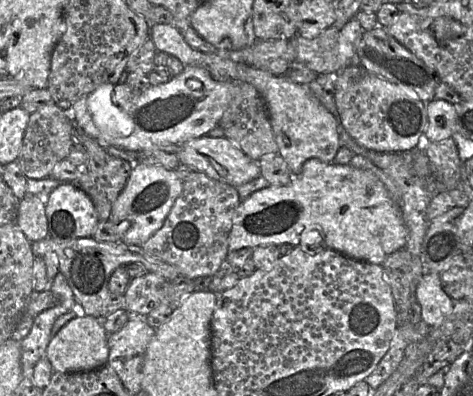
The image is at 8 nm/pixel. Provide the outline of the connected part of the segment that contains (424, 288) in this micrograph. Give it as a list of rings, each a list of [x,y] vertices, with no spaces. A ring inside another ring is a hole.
[[[425,272],[416,285],[415,295],[421,321],[430,329],[441,326],[453,312],[454,301],[442,289],[438,273]]]

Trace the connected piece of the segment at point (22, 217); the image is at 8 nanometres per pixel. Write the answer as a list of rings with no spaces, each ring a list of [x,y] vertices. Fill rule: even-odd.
[[[26,195],[18,204],[16,224],[30,242],[49,236],[44,197]]]

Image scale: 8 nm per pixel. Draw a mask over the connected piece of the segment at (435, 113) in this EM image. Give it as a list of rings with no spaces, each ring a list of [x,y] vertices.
[[[432,99],[426,103],[427,125],[424,131],[429,142],[452,137],[456,126],[456,105],[445,100]]]

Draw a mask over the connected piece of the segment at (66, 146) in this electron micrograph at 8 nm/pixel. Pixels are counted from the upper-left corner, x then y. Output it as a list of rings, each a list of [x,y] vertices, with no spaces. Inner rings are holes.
[[[54,104],[45,105],[30,115],[17,161],[27,179],[47,178],[58,162],[67,159],[72,145],[73,139],[70,112],[66,113]]]

